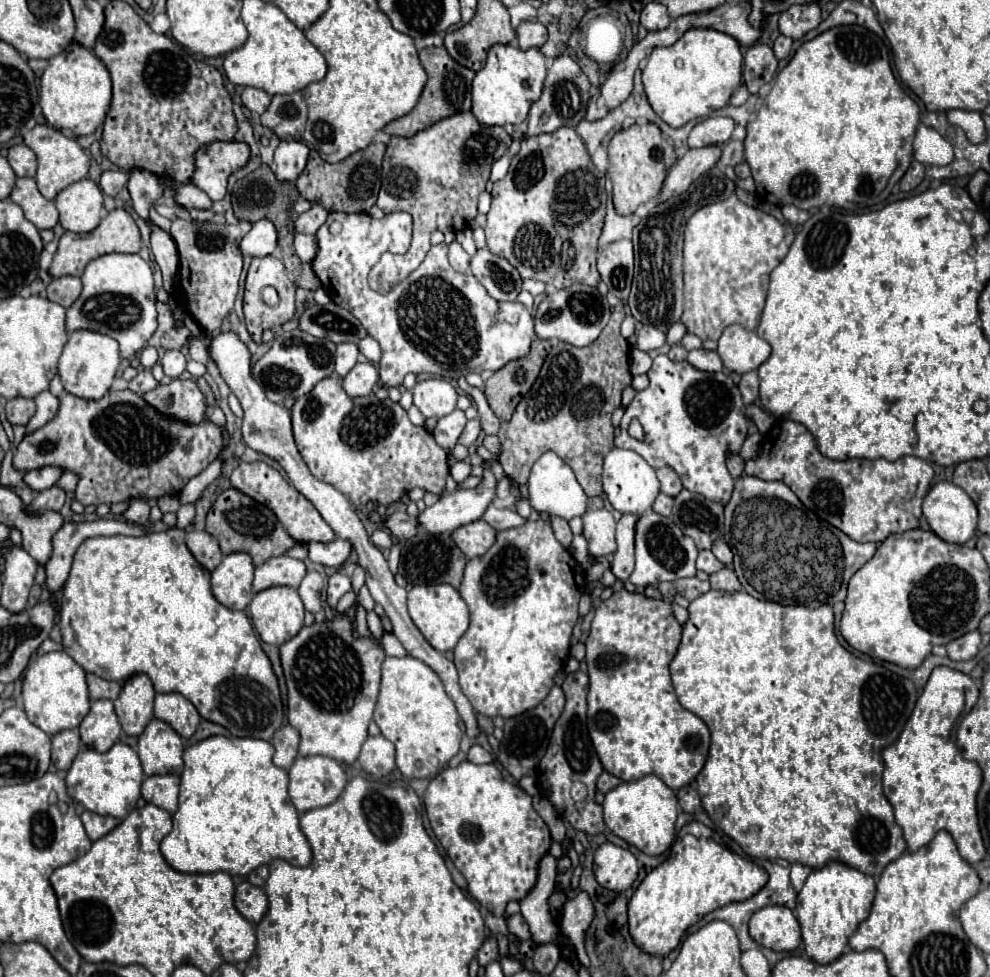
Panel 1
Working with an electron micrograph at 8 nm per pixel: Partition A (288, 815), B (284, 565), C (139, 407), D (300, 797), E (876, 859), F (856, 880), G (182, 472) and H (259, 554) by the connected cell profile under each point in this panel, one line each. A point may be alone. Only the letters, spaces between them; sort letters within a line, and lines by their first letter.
A
B
C G
D
E
F
H

